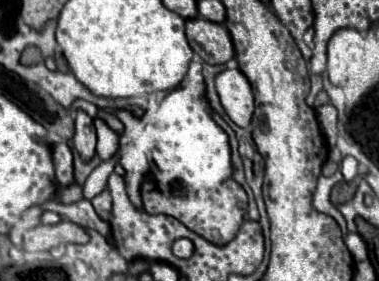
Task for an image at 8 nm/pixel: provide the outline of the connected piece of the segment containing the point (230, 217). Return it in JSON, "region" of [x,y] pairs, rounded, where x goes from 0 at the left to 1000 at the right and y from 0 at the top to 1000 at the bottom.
{"region":[[[388,623],[372,658],[372,694],[377,694],[377,730],[383,730],[388,758],[451,765],[451,772],[472,779],[488,808],[499,808],[504,822],[525,829],[530,843],[541,843],[546,858],[557,858],[567,872],[604,865],[646,779],[646,751],[636,737],[652,737],[652,687],[636,673],[631,651],[620,651],[620,637],[599,637],[599,651],[578,658],[578,680],[567,694],[541,687],[530,708],[530,701],[520,701],[515,680],[499,680],[488,701],[467,701],[456,687],[446,687],[446,701],[441,701],[414,665],[414,644]]]}

